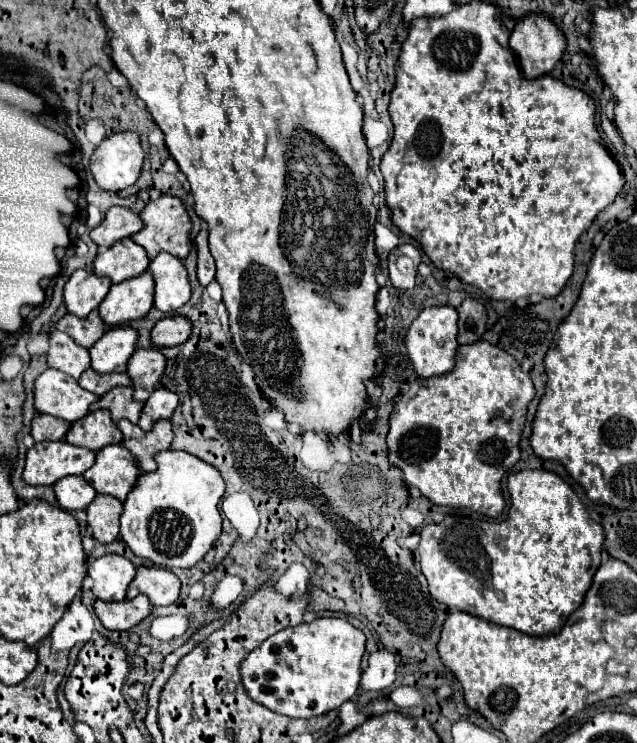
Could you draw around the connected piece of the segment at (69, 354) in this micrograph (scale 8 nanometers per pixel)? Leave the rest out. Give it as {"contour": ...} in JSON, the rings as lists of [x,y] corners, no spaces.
{"contour":[[[54,330],[50,334],[50,350],[48,350],[48,366],[60,370],[74,380],[82,376],[84,370],[90,368],[88,348],[82,348],[72,340],[72,336]]]}

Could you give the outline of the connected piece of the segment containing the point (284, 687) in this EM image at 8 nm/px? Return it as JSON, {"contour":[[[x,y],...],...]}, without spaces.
{"contour":[[[316,618],[310,624],[284,628],[264,640],[240,664],[246,694],[264,708],[288,718],[312,718],[340,708],[360,684],[364,634],[342,618]]]}

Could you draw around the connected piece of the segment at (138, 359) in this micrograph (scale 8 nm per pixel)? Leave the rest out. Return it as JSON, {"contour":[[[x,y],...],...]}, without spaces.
{"contour":[[[138,348],[128,360],[128,374],[134,382],[136,400],[148,400],[148,396],[160,384],[166,368],[166,358],[158,348]]]}

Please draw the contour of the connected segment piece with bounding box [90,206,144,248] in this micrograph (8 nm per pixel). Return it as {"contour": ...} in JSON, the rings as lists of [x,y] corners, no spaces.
{"contour":[[[112,206],[106,212],[106,218],[102,220],[102,224],[96,226],[90,232],[90,236],[98,246],[110,248],[118,240],[128,238],[128,236],[140,232],[142,228],[144,228],[144,222],[140,220],[140,216],[136,212],[122,208],[122,206]]]}

